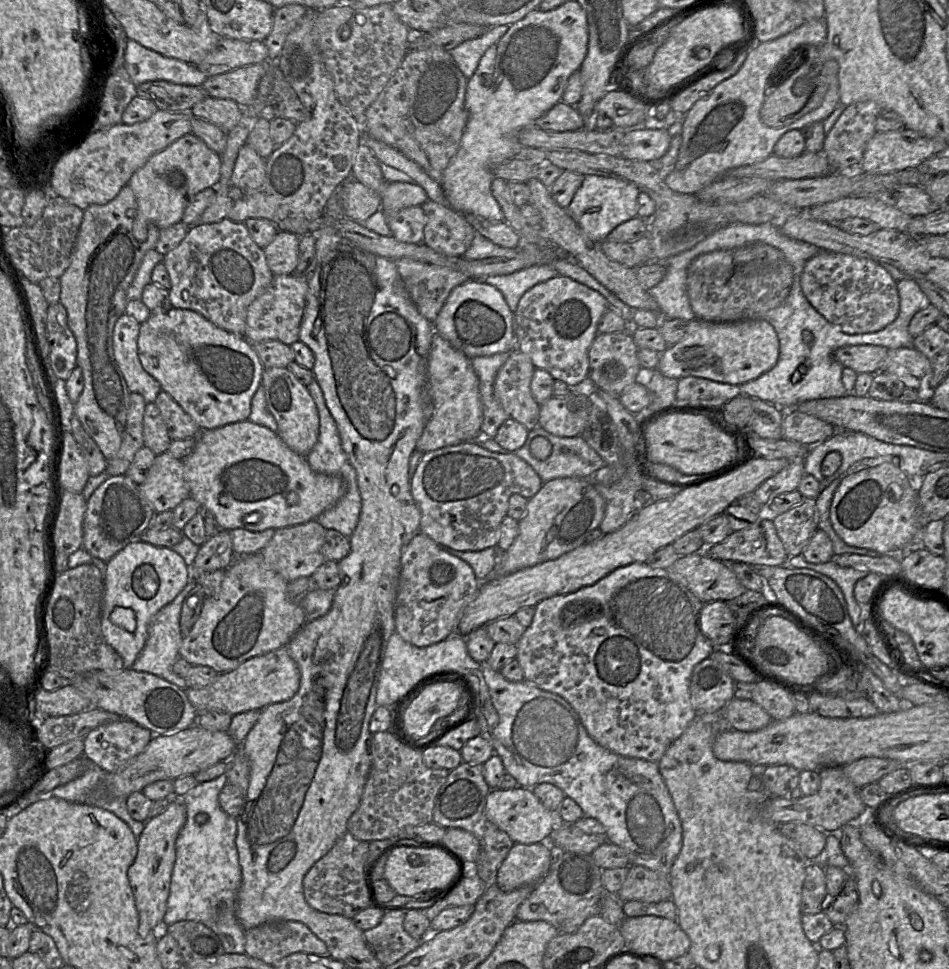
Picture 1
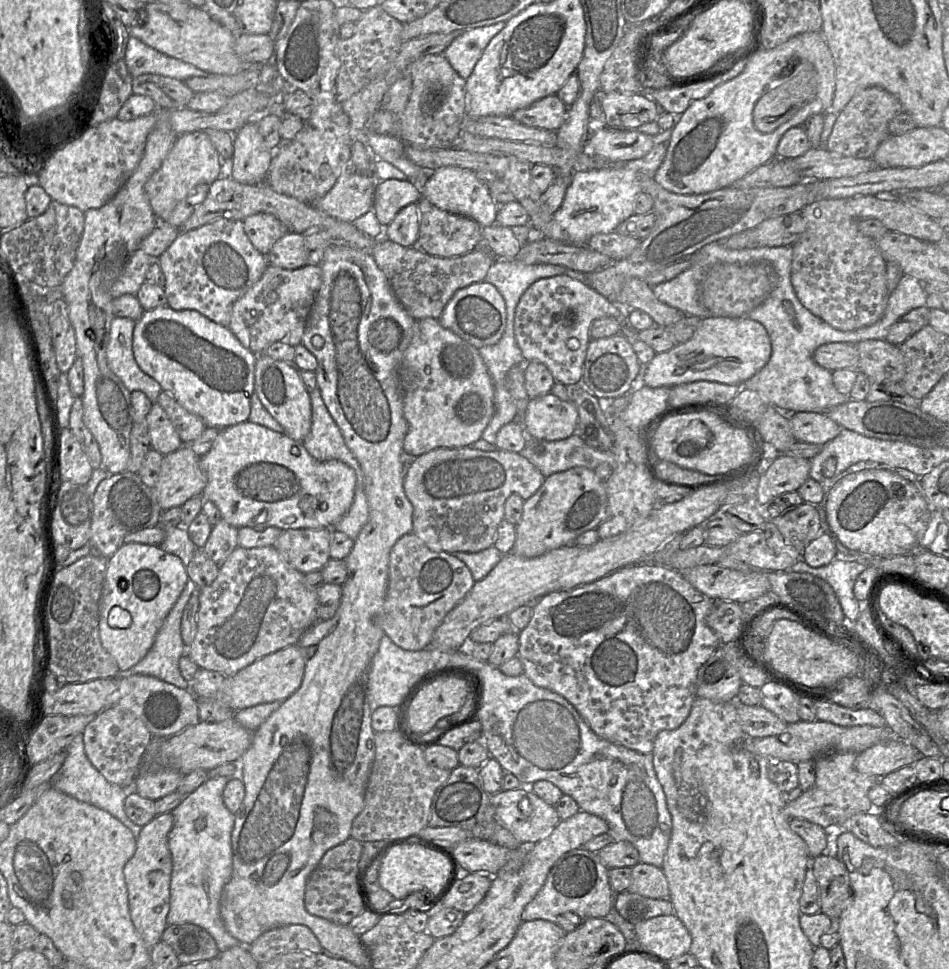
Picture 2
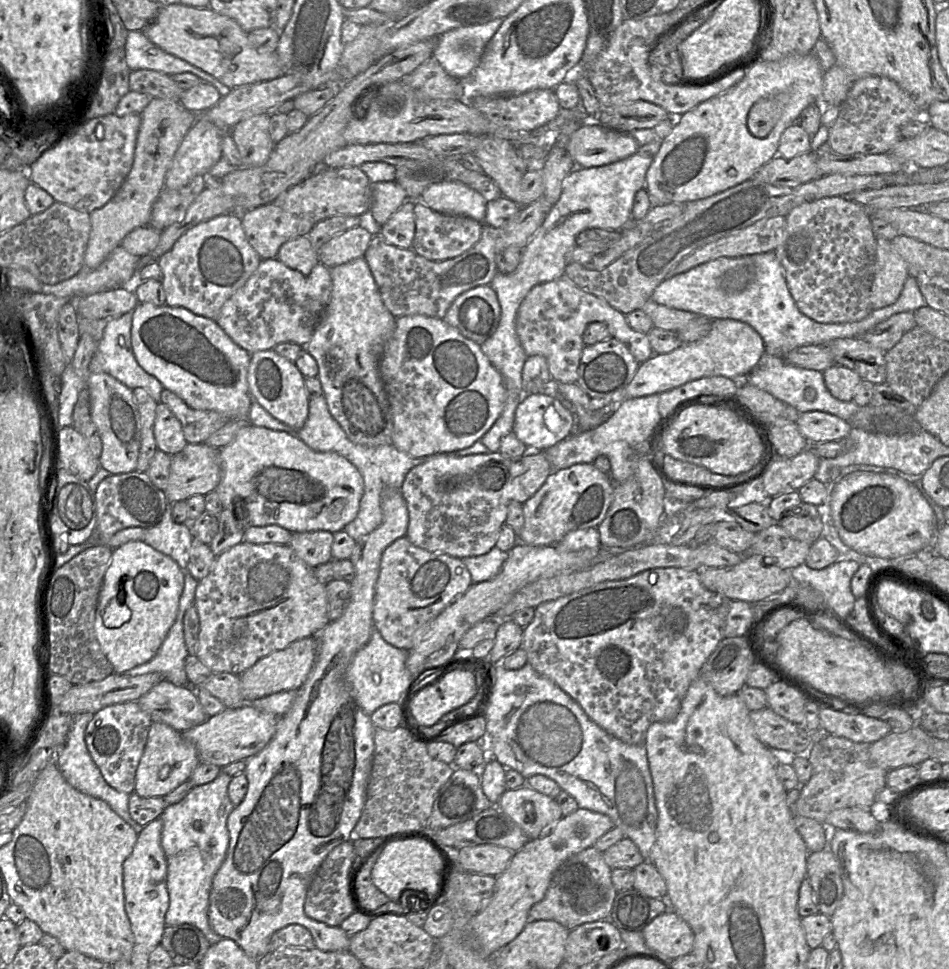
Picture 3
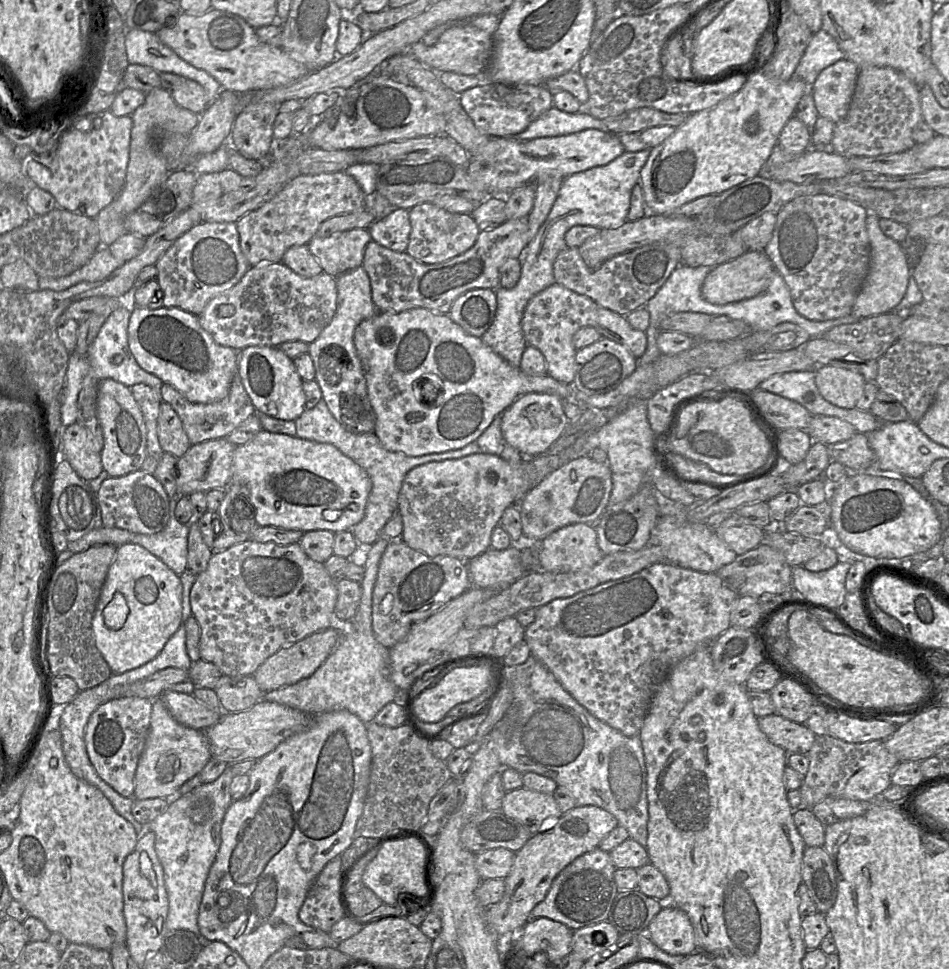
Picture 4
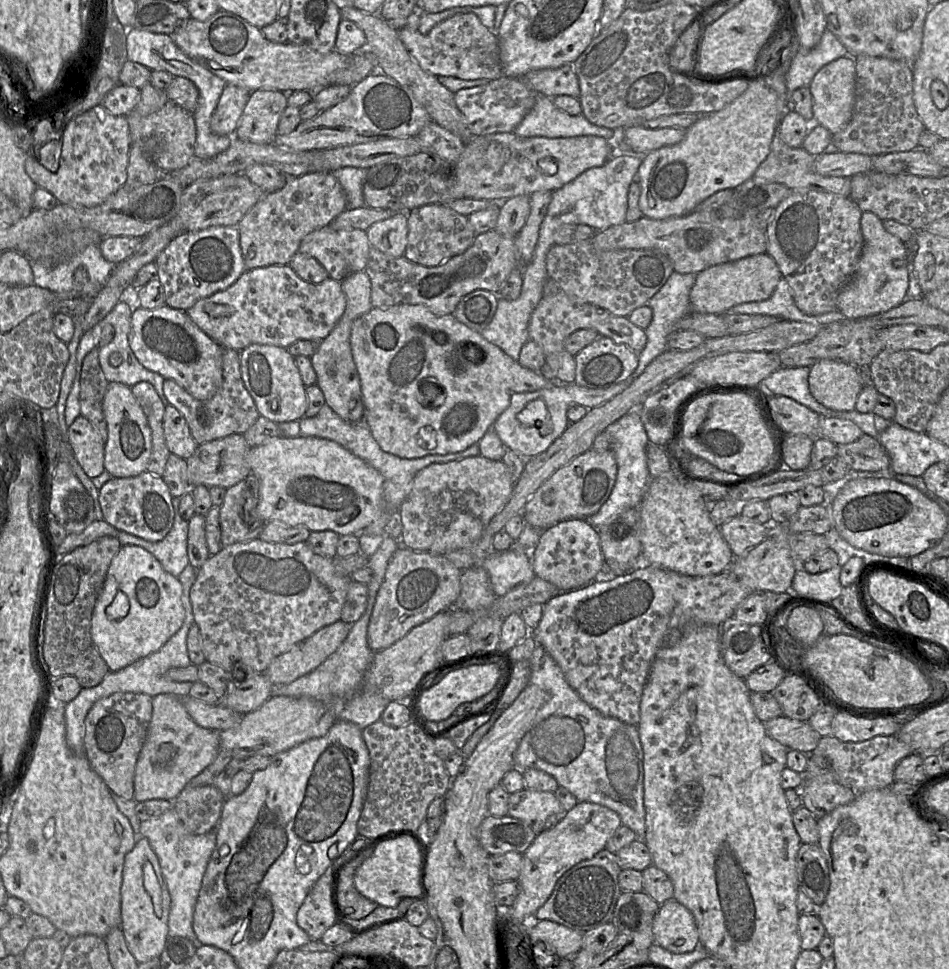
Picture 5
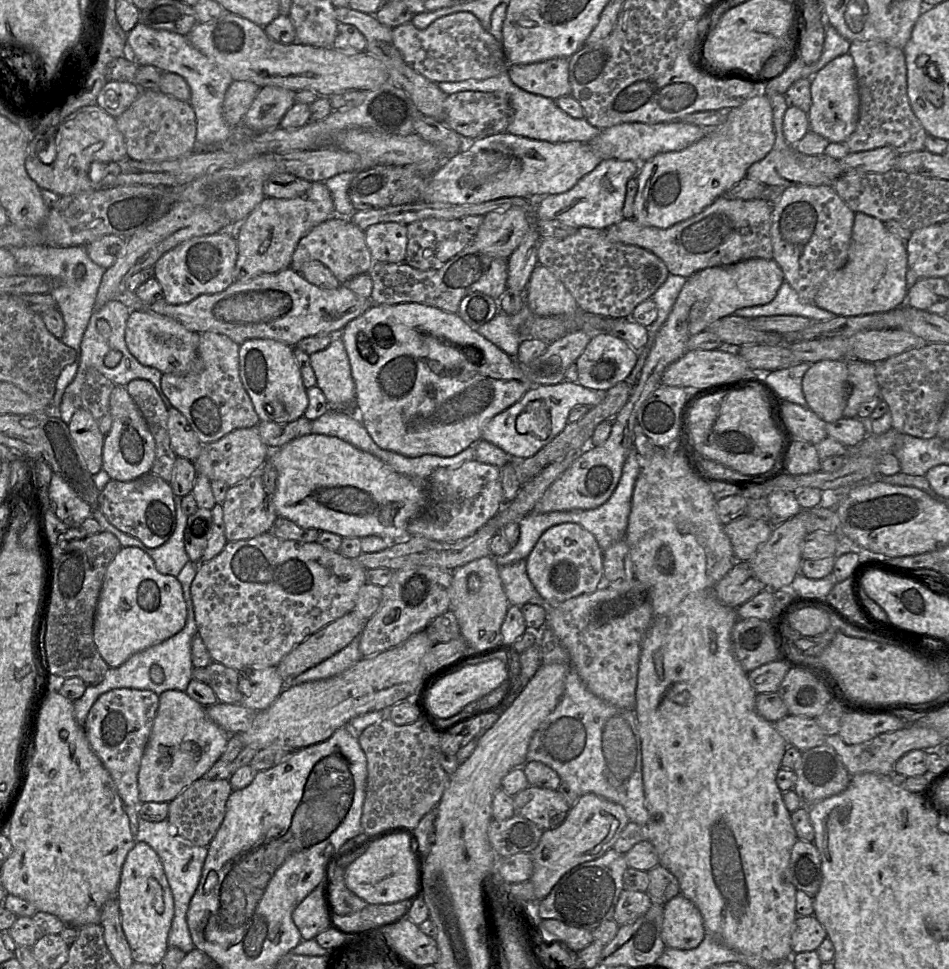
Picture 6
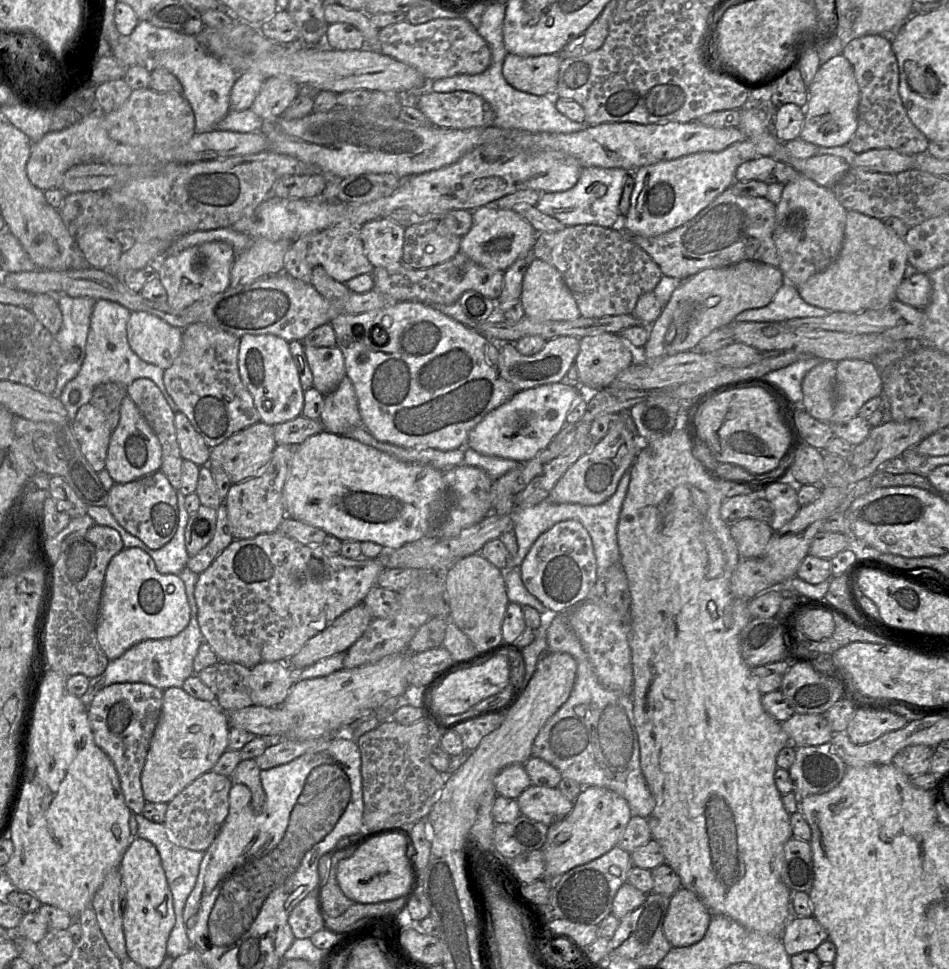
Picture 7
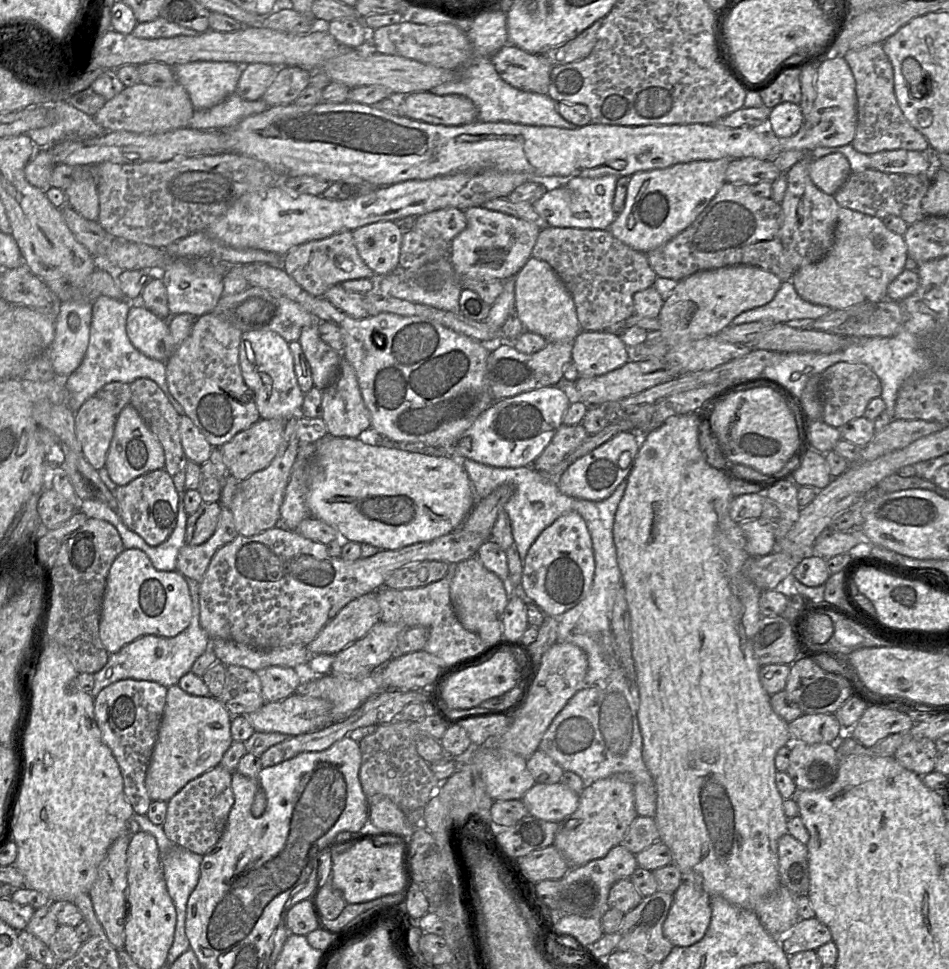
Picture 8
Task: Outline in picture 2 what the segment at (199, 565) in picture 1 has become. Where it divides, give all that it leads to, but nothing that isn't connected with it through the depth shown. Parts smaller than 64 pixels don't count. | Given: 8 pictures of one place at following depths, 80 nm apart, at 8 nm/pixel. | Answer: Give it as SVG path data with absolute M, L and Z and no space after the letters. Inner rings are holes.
M220 520L202 548L209 558L220 565L238 547L238 528Z

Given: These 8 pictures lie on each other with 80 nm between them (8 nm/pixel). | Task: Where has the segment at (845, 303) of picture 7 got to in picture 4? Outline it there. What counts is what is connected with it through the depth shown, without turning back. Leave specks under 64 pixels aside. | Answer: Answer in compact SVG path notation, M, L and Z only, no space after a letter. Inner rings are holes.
M868 211L866 230L871 248L870 267L851 311L857 319L890 313L901 302L908 286L909 266L904 247L881 231L879 219Z

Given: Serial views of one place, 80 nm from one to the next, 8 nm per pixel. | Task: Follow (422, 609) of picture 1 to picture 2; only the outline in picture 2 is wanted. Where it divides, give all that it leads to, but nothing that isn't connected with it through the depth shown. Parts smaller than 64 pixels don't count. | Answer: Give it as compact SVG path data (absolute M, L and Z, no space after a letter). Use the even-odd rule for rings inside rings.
M412 532L405 534L390 552L387 591L377 622L385 635L404 650L429 647L435 630L474 583L471 571L459 558L448 552L431 551Z

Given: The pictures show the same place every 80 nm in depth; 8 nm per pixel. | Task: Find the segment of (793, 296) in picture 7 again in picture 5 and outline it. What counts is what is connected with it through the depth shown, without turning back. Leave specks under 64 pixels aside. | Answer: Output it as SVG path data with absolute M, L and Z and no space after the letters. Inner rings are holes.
M783 277L768 299L759 302L739 304L725 313L769 315L777 317L780 320L799 321L813 325L828 325L847 319L838 310L815 316L805 314L797 307L791 288Z

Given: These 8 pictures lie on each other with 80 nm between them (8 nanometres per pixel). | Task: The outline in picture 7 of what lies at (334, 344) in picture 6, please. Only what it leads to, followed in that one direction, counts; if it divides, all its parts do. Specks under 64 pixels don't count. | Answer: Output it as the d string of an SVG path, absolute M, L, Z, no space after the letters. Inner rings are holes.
M304 346L304 353L313 375L313 387L324 396L334 391L346 375L340 348Z

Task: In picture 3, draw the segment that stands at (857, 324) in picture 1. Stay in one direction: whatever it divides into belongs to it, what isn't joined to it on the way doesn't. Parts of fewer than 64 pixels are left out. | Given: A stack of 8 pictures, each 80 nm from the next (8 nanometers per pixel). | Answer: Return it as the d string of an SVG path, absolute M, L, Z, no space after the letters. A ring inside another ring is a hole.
M830 196L803 203L786 215L781 242L774 252L779 259L788 289L807 317L820 323L848 323L866 318L871 312L871 288L874 278L877 241L870 211L848 196Z

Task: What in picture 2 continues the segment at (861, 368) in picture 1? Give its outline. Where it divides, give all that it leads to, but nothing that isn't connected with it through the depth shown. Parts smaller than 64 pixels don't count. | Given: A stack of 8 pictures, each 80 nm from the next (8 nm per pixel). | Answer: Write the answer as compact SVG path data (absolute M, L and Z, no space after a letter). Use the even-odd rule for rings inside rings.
M828 343L819 346L813 353L814 361L821 367L834 371L837 369L857 370L859 355L855 344Z

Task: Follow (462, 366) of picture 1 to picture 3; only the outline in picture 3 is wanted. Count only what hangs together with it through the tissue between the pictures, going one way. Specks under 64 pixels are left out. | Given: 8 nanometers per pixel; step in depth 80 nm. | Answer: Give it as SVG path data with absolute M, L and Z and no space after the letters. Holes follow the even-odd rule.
M408 315L396 318L396 327L387 341L379 363L380 377L389 401L393 420L393 432L391 445L405 452L411 457L429 457L439 453L454 453L467 448L480 440L492 427L503 410L506 399L506 389L499 371L491 364L481 350L480 344L464 337L461 332L449 325L443 318L435 318L424 315Z

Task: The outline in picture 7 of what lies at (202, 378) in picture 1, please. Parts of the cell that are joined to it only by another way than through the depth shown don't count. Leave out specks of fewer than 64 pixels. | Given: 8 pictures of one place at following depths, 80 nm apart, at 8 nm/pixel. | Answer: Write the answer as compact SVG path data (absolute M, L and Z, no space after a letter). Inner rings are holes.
M131 312L126 331L133 352L163 370L173 364L180 352L182 329L147 312Z

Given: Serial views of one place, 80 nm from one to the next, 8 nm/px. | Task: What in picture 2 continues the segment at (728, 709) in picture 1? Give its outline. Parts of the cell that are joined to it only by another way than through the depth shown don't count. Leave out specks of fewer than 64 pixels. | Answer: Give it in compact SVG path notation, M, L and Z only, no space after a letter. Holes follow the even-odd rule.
M737 704L737 714L747 738L778 736L786 732L788 724L762 705Z

